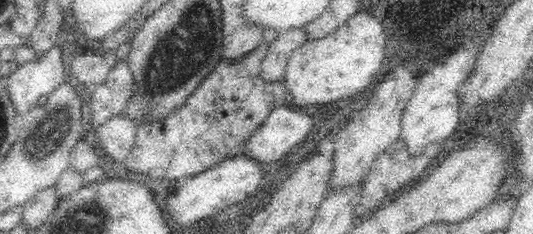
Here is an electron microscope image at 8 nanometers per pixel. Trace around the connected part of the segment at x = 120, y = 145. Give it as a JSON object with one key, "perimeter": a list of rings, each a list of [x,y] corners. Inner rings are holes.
{"perimeter":[[[114,115],[94,133],[99,151],[111,163],[124,163],[135,143],[136,126],[121,115]]]}

